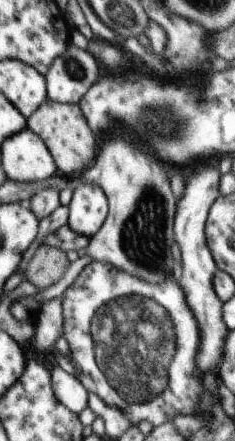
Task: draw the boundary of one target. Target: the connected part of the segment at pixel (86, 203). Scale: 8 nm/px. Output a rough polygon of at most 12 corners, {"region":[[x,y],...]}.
{"region":[[80,182],[67,208],[69,228],[94,236],[108,216],[104,192]]}

